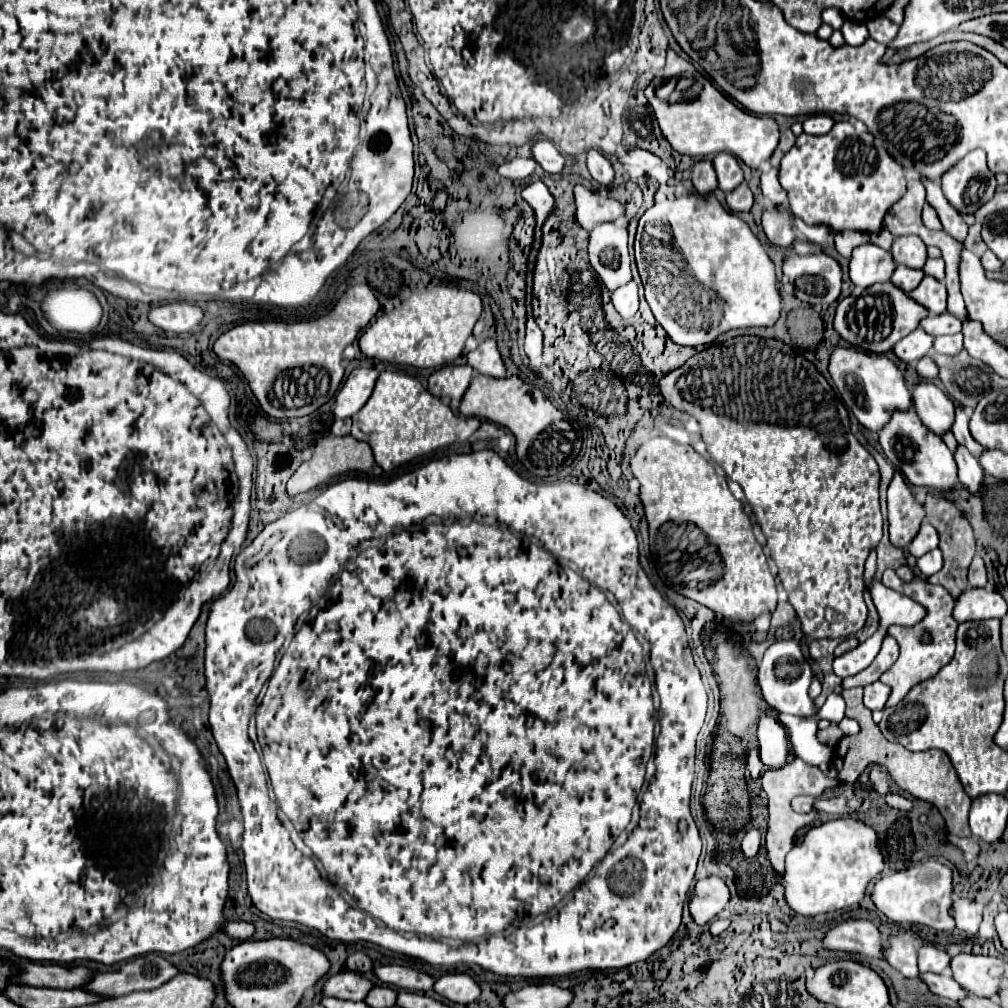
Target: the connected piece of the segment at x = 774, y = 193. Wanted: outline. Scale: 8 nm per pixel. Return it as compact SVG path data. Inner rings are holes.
M770 168L762 174L762 192L772 204L782 204L786 202L786 190L782 190L782 184L778 180L778 168Z

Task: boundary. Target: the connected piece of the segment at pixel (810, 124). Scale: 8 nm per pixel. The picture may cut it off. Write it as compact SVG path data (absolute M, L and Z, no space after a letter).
M816 114L816 116L808 116L804 120L804 132L806 134L826 134L830 128L832 128L834 120L828 116L828 114Z

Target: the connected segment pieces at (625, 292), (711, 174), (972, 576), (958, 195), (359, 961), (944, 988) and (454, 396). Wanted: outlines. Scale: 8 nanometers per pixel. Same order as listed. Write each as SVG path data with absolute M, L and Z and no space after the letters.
M630 282L612 292L612 304L622 318L632 318L638 312L638 288L636 282Z
M702 160L692 168L692 184L694 184L696 192L702 196L706 196L718 188L716 172L714 172L710 160Z
M974 556L970 570L968 570L968 580L972 586L984 586L986 584L986 568L984 568L984 560L980 556Z
M982 150L970 152L954 168L942 176L942 192L946 200L962 214L972 214L994 196L996 178L986 166Z
M354 952L354 954L348 956L346 966L348 966L350 970L354 970L354 972L362 972L362 974L364 974L364 972L372 970L372 960L370 960L370 956L364 954L364 952Z
M926 972L920 974L920 980L924 980L924 984L930 988L930 992L950 998L950 1000L960 1000L962 996L966 996L966 992L962 990L962 986L948 974L934 974L934 972Z
M444 366L428 378L428 392L451 407L454 413L458 409L468 384L472 380L472 368L466 366Z

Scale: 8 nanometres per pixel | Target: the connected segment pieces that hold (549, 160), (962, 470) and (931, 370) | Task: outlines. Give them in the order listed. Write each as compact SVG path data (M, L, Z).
M538 140L532 146L534 160L550 174L560 174L564 170L564 156L558 152L558 148L550 140Z
M958 446L954 458L956 458L956 464L958 464L958 480L964 484L964 488L972 496L978 496L982 492L982 482L984 482L984 470L982 470L982 466L962 446Z
M924 356L924 358L916 364L916 370L918 370L918 374L920 374L924 380L936 380L936 378L938 378L938 368L936 368L936 364L930 360L930 356Z

